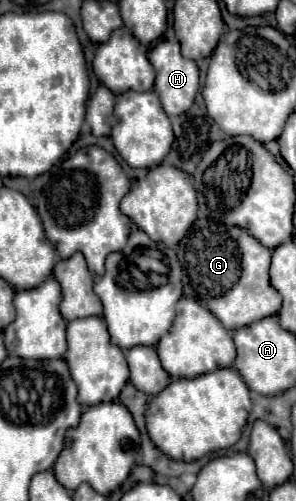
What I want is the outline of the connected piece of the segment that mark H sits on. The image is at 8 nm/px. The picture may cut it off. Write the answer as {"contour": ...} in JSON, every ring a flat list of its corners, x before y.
{"contour":[[169,20,169,26,165,33,167,35,165,34,162,37,162,41,159,41,149,51,149,61,151,61,151,65,157,71,157,79,155,79,155,87,153,89,161,97,161,105,163,105,165,113,169,113,169,117,173,117,173,115,185,113,193,105,195,95,199,91,199,69,197,69,195,61,185,59,181,55,180,44,176,41,171,20]]}

